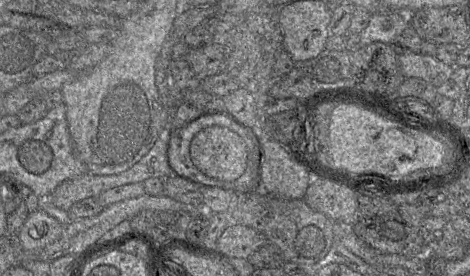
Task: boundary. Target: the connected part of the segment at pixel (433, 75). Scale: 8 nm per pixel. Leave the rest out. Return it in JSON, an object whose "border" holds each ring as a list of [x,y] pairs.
{"border":[[[422,53],[400,54],[399,62],[405,78],[421,78],[435,87],[448,81],[454,71],[454,65]]]}

